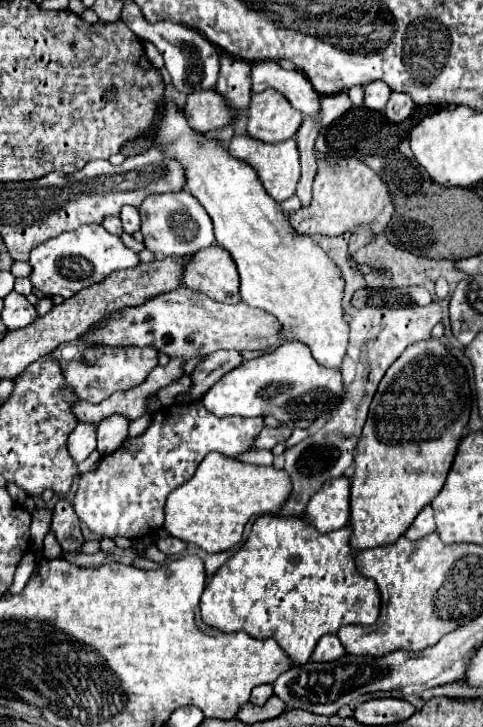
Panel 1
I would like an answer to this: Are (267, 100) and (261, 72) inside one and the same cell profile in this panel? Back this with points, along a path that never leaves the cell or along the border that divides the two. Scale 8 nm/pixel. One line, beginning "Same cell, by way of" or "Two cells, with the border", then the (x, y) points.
Two cells, with the border (251, 94), (261, 93), (269, 88), (275, 89), (292, 104), (292, 107), (301, 111), (303, 118)

